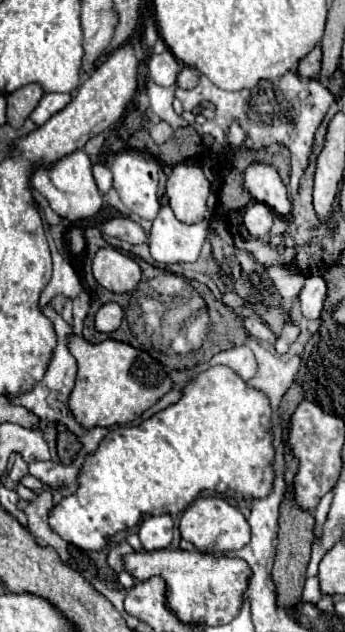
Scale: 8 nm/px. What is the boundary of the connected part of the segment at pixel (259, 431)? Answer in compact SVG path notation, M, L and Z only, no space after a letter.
M218 364L196 374L184 388L176 404L134 426L120 426L100 442L98 450L86 458L80 472L80 488L76 494L54 506L50 526L70 544L82 550L100 550L106 546L106 536L120 530L130 530L146 516L178 514L202 490L244 498L246 502L266 498L274 486L274 436L272 436L272 406L268 396L244 382L230 366Z

